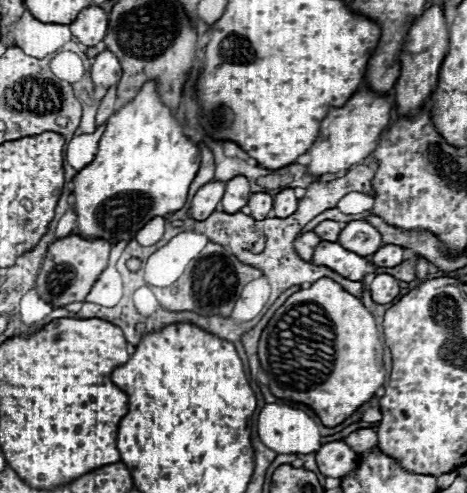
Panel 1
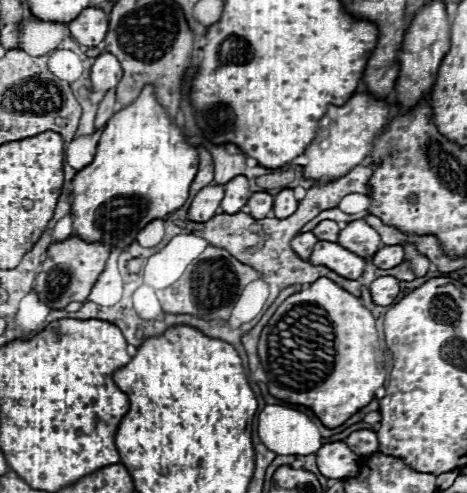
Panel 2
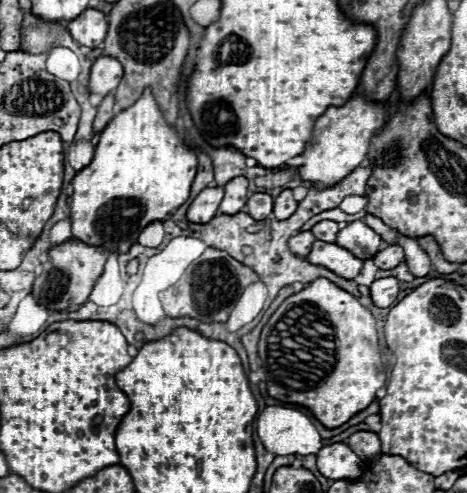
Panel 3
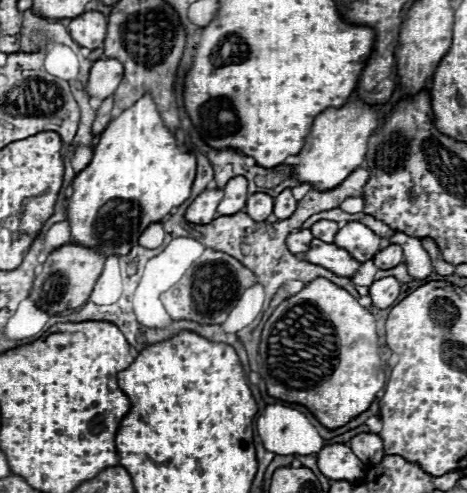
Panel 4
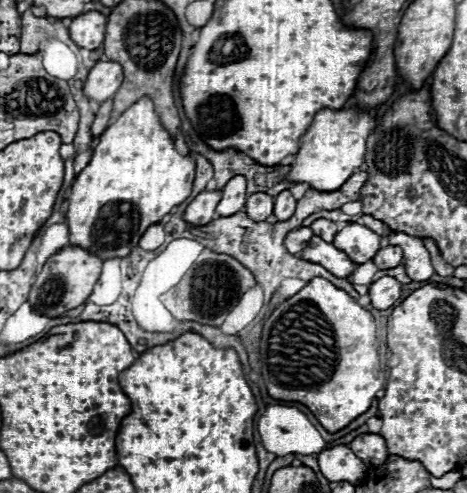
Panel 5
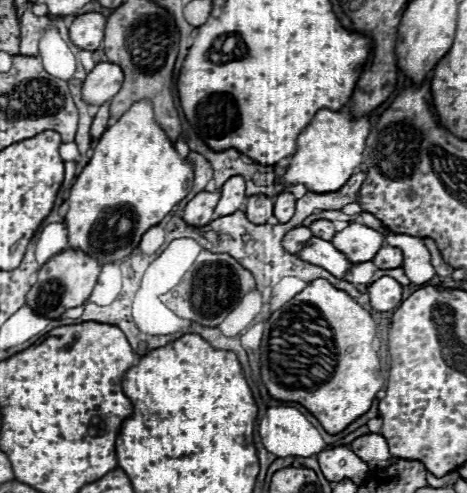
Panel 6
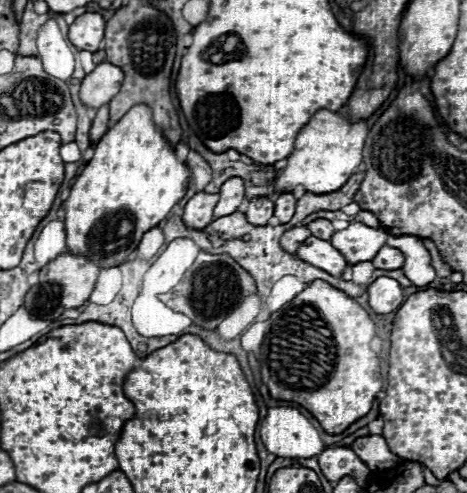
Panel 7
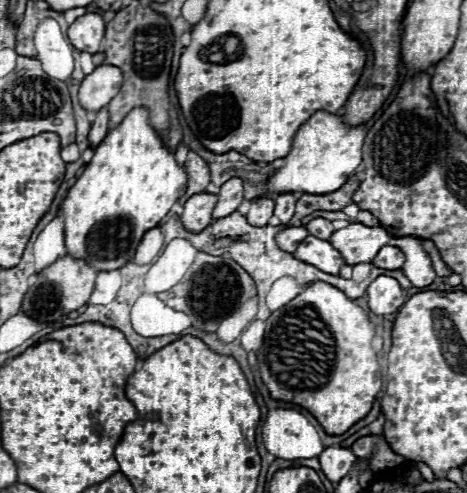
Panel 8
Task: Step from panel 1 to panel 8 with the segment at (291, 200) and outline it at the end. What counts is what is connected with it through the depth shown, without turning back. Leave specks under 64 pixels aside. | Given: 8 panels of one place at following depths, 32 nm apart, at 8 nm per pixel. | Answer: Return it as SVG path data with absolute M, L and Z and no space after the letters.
M276 196L274 216L282 224L288 224L292 220L292 216L294 216L294 206L296 206L296 198L294 196Z

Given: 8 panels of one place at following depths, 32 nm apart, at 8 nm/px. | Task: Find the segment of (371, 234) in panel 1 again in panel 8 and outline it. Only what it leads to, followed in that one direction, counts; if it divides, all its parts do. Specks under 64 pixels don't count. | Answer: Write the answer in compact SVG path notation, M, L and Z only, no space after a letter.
M348 224L330 236L330 244L344 256L344 262L354 266L372 262L376 252L390 242L390 234L382 226Z

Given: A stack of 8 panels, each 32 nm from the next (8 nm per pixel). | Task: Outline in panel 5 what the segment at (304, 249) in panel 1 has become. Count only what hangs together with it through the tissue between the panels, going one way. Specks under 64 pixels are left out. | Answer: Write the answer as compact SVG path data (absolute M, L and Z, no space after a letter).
M302 226L302 228L296 228L296 230L292 230L292 232L286 234L286 238L284 238L284 246L286 246L288 252L298 254L298 252L304 250L304 244L308 244L310 238L312 238L312 230Z

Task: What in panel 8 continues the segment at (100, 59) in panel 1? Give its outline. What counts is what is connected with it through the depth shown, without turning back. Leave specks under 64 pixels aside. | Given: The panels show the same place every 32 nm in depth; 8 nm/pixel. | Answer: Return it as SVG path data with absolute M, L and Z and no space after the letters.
M108 64L98 66L80 84L80 92L78 92L80 106L88 112L102 110L104 106L108 106L112 96L116 96L120 84L122 84L122 72L118 68L112 68Z

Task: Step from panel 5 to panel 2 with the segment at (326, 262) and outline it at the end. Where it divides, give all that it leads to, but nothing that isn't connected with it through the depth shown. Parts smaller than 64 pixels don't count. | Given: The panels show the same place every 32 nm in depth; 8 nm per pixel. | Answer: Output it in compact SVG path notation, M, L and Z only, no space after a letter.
M316 242L314 250L310 254L310 262L316 266L326 266L332 272L348 278L348 280L356 280L358 276L362 276L366 260L352 254L350 250L342 248L336 242Z

